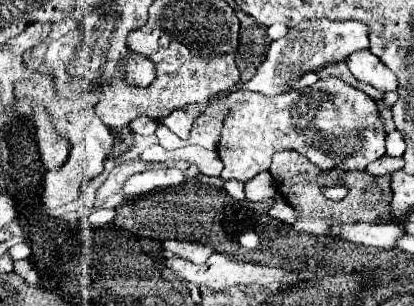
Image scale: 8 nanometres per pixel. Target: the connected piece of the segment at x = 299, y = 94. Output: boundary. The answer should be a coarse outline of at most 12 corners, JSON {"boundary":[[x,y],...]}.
{"boundary":[[337,77],[229,93],[221,177],[277,151],[323,171],[385,155],[377,105]]}

